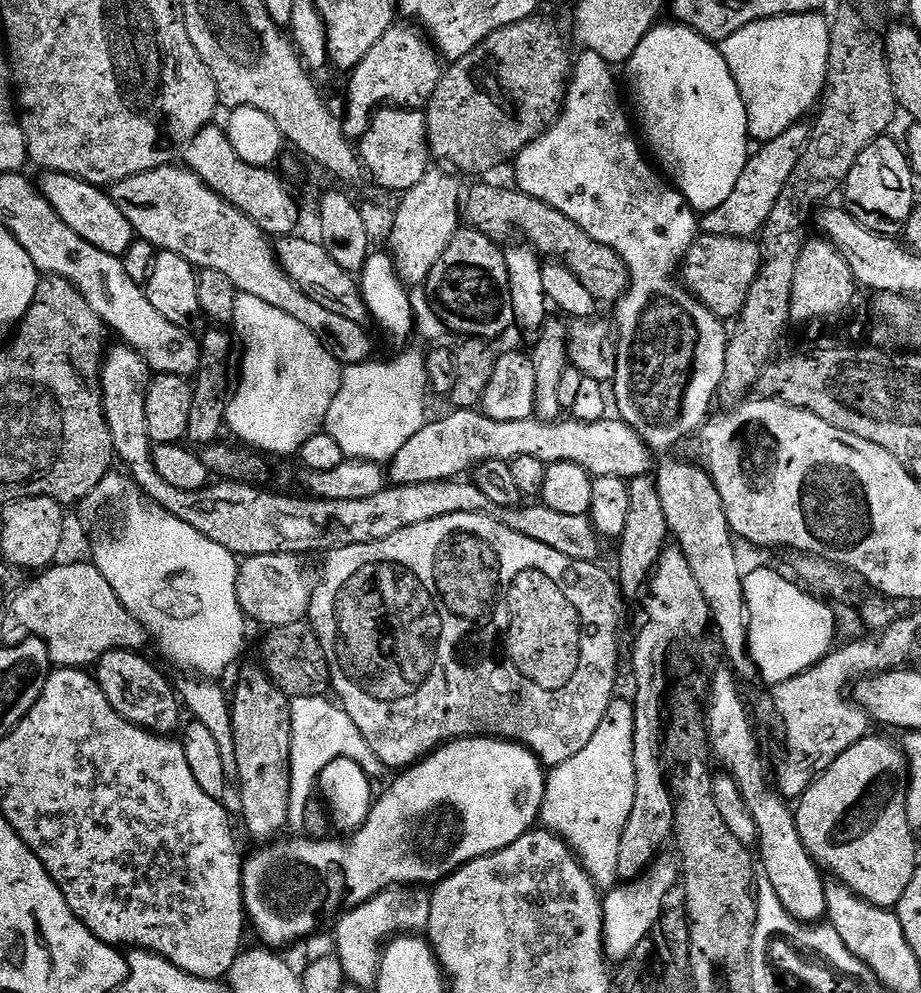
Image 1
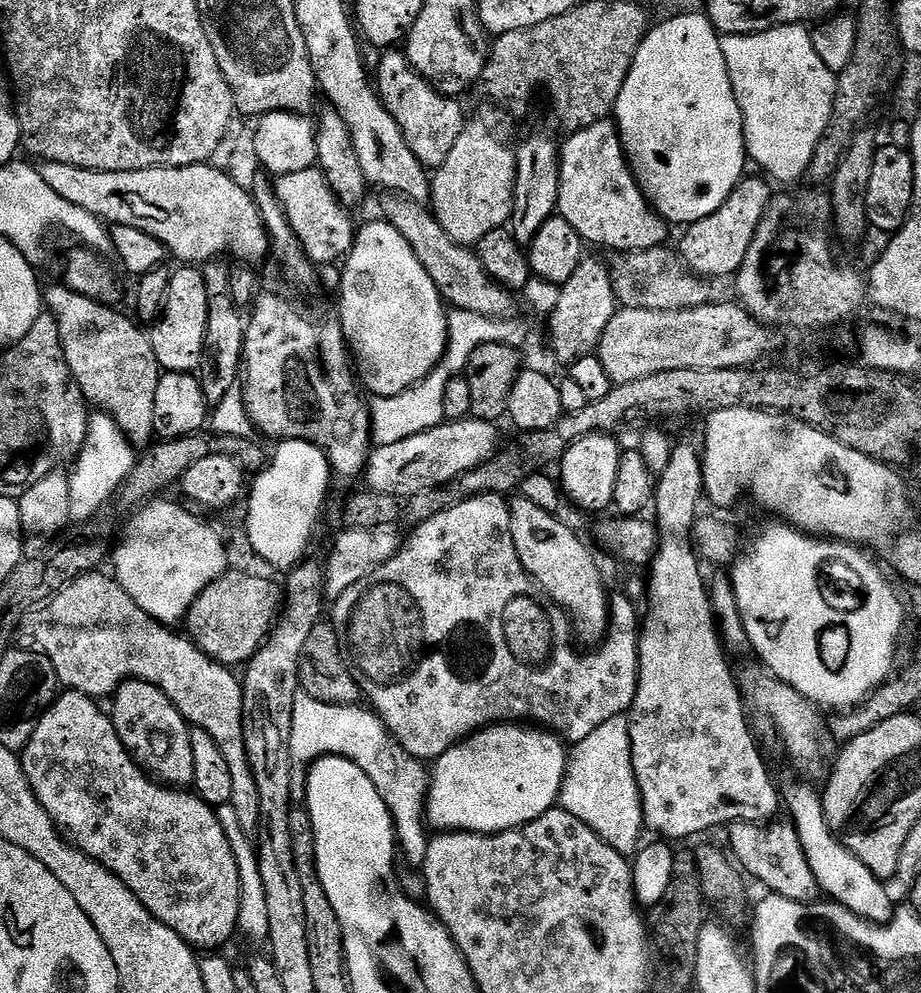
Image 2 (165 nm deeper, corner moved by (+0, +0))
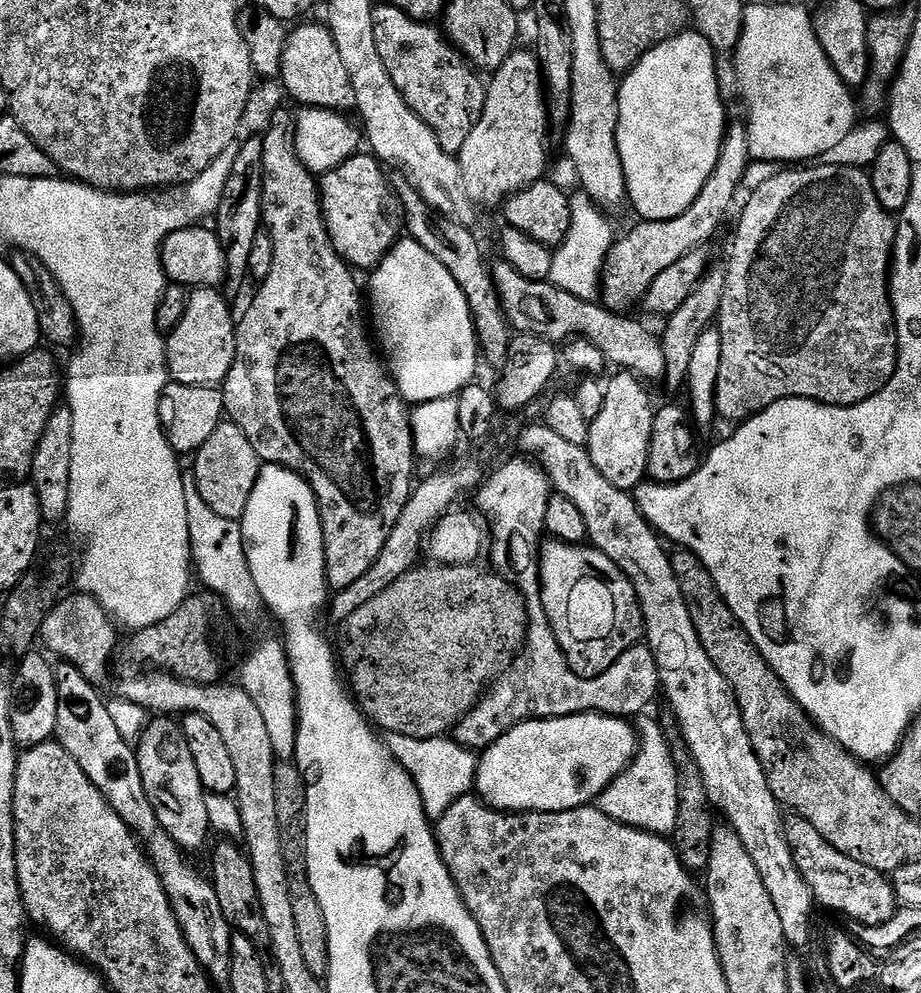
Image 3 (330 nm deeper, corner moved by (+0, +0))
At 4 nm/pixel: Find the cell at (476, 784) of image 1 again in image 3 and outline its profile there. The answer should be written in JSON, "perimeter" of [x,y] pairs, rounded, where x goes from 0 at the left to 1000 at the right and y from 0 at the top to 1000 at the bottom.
{"perimeter":[[[634,717],[631,721],[606,721],[597,725],[571,725],[568,729],[558,731],[549,739],[545,739],[541,747],[524,754],[517,770],[516,797],[524,809],[541,818],[613,818],[620,814],[632,814],[642,811],[664,790],[664,787],[682,773],[686,768],[686,762],[691,760],[692,748],[689,732],[681,724],[671,721],[653,721],[650,717]]]}

